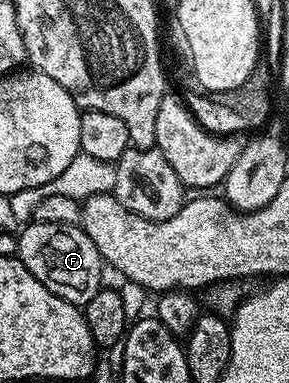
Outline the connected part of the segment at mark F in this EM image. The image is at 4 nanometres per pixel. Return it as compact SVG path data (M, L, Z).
M31 221L21 227L17 235L18 250L16 256L56 296L75 304L84 304L96 296L96 292L103 285L102 270L104 263L102 254L88 240L88 236L82 231L81 225L75 224L44 224Z

